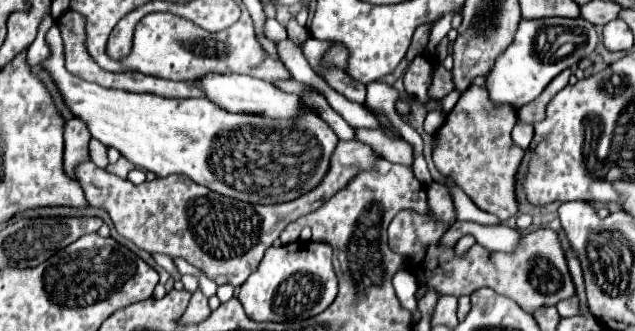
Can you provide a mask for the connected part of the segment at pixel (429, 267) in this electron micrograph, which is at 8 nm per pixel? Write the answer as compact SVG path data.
M432 183L428 187L428 215L416 211L400 211L388 227L388 245L394 253L406 257L406 269L418 279L416 299L422 299L430 289L438 295L468 295L468 289L490 287L500 295L514 299L526 313L534 313L538 307L556 305L562 299L574 295L574 283L570 279L564 249L552 229L534 229L522 233L512 253L488 251L480 243L474 243L464 255L454 253L454 247L444 247L440 239L456 221L454 201L450 191Z

